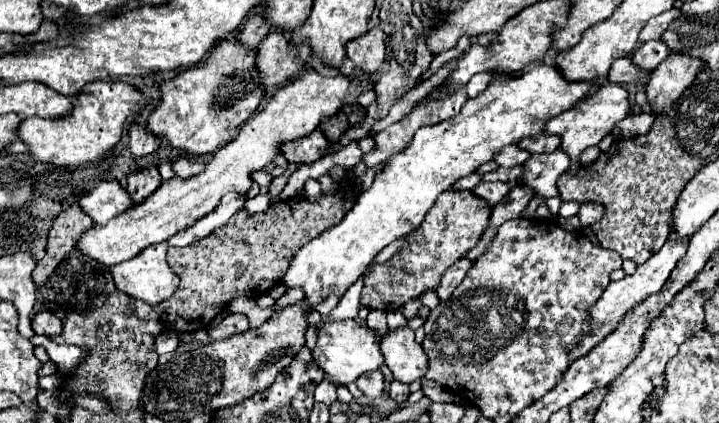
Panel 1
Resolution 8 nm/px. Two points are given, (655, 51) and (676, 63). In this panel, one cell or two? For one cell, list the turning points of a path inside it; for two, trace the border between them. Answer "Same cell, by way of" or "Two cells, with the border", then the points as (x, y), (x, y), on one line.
Two cells, with the border (648, 73), (652, 70), (655, 70), (671, 53)

